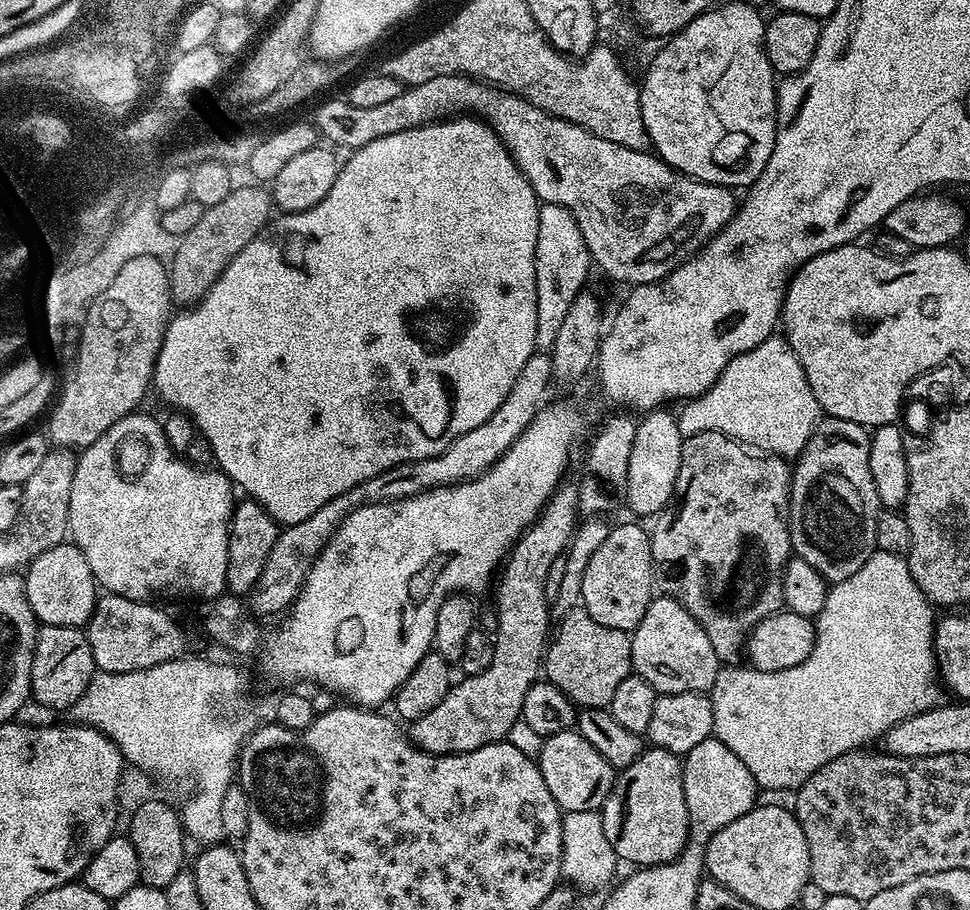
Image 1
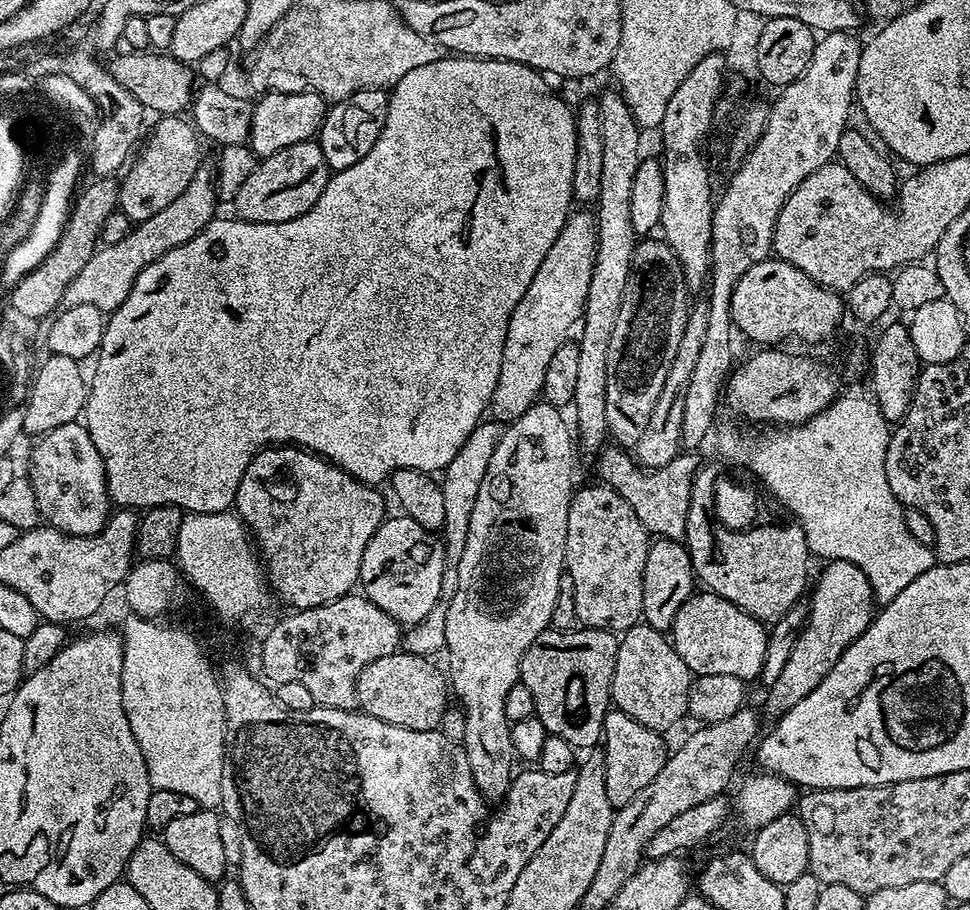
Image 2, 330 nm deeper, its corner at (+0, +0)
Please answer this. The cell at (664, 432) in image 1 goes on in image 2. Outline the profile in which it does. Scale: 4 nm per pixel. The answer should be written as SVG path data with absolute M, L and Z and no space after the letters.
M713 54L702 58L702 62L698 62L698 66L694 66L686 78L682 78L682 86L674 90L666 106L666 114L658 125L658 133L664 139L664 201L659 231L670 250L674 250L682 266L684 281L692 290L703 289L710 280L714 192L712 196L712 176L708 173L704 147L708 144L708 135L716 120L716 103L724 92L724 72L726 63L723 55Z

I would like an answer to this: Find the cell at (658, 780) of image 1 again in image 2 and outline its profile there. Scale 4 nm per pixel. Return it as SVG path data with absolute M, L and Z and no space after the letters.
M609 710L606 714L602 755L606 766L606 794L613 809L626 806L626 802L630 802L630 798L634 798L638 790L654 782L654 774L662 770L670 755L670 748L664 745L664 739L661 733L642 726L642 722L634 722L634 718L630 718L625 712Z

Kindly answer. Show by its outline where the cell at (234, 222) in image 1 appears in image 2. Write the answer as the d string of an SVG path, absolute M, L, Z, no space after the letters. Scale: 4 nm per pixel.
M315 139L286 146L273 156L263 157L257 163L254 174L242 182L234 201L235 215L252 224L290 222L306 214L310 206L322 198L322 190L326 190L329 175L326 154L322 154L322 146Z

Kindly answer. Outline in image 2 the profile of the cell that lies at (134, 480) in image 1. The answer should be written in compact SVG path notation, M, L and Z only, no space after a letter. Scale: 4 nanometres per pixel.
M80 422L58 426L58 430L50 430L33 444L36 445L32 448L32 465L26 469L26 475L31 480L34 494L38 498L41 521L65 532L67 536L93 536L102 531L110 515L108 483L104 463L98 450L94 450L94 442L90 442L88 429Z

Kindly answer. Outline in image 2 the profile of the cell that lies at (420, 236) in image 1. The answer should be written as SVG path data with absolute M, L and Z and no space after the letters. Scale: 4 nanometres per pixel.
M445 58L430 62L426 66L418 66L418 70L410 70L410 74L402 78L402 82L395 84L388 97L386 126L382 126L382 134L378 134L378 142L370 146L370 154L366 154L366 158L354 162L354 166L346 170L332 172L326 182L326 190L322 190L322 198L318 198L318 202L314 202L314 206L310 206L306 214L290 222L274 222L273 224L252 224L249 220L239 218L211 220L198 234L194 234L194 238L190 238L190 242L162 254L162 258L150 262L150 266L146 266L142 274L138 274L130 294L126 294L126 302L122 302L122 306L115 308L107 317L100 350L94 357L96 369L90 372L88 401L85 402L82 413L82 423L88 429L90 442L94 442L94 450L98 450L104 463L109 501L116 508L147 510L163 504L172 504L183 509L185 513L227 512L236 503L238 482L242 482L242 474L246 474L246 466L250 466L250 462L260 453L260 449L269 446L306 448L309 452L314 452L334 466L338 466L356 480L373 486L383 485L383 480L385 483L392 473L400 468L436 474L447 467L462 449L469 434L485 419L492 402L494 386L498 386L498 370L502 370L502 350L506 346L506 334L510 326L510 318L514 314L514 306L518 306L518 302L522 302L522 294L530 290L530 282L534 282L534 274L538 274L538 266L542 266L542 258L546 258L550 246L554 246L554 238L558 238L574 204L572 179L576 153L576 118L573 109L571 107L568 109L567 102L552 93L551 86L544 81L547 79L535 68L528 68L525 64L519 64L513 60L452 59L456 60Z

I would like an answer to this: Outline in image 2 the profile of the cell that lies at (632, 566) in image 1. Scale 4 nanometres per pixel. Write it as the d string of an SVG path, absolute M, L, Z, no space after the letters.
M603 482L595 483L589 488L577 487L573 491L570 510L566 518L564 566L566 574L574 582L574 606L577 621L585 628L597 628L623 634L628 628L641 623L644 615L642 570L646 570L650 534L642 526L642 522L638 522L638 514L634 514L634 506L630 506L624 492L616 492Z

